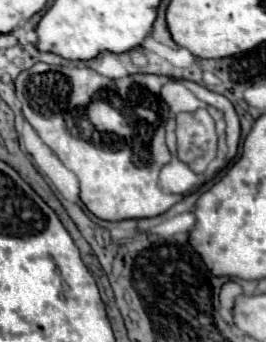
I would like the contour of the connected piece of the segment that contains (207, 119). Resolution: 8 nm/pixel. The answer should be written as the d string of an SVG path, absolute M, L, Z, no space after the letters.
M207 110L177 114L177 156L197 174L205 172L217 152L215 122Z

